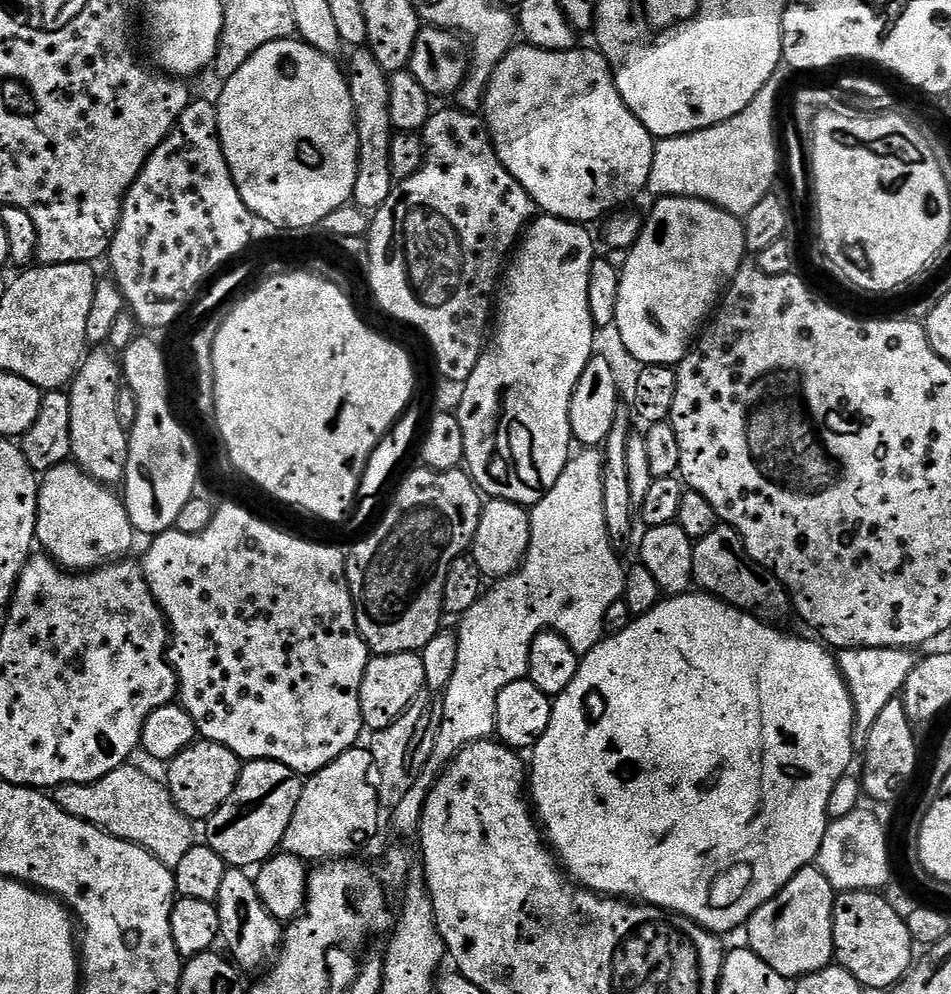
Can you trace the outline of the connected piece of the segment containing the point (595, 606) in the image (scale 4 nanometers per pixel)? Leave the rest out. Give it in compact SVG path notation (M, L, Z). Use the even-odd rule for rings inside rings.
M581 451L582 454L569 459L559 475L558 482L547 492L539 503L533 505L531 518L531 540L523 564L511 576L503 577L487 589L480 601L459 617L460 630L457 638L458 658L453 677L442 692L444 717L440 723L440 733L434 742L434 750L426 762L424 770L418 774L414 786L406 793L406 798L390 809L392 828L400 836L415 837L420 830L420 819L428 792L436 785L436 779L451 764L452 759L466 746L479 740L487 740L496 731L496 711L498 694L510 682L518 682L528 675L530 646L539 632L554 631L564 636L566 642L578 654L589 652L606 633L606 610L618 602L624 594L625 565L622 566L619 553L609 541L605 529L605 511L602 505L602 478L604 477L604 455L601 451Z

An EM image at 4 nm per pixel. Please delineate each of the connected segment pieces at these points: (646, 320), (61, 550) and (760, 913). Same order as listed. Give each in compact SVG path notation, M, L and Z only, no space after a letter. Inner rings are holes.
M665 196L655 203L652 213L647 213L643 221L636 244L627 250L628 257L624 267L620 269L614 332L620 335L625 350L634 359L640 360L641 365L676 366L688 355L698 333L713 315L722 293L732 283L736 271L745 263L744 225L741 217L731 216L729 212L723 212L721 208L707 204L704 200L690 200L687 196Z
M75 462L54 466L38 480L36 544L61 568L75 572L93 572L103 564L115 564L129 555L138 533L130 522L123 499L107 484L100 484Z
M809 866L800 871L794 878L790 878L788 885L776 895L773 900L768 900L749 919L746 925L748 931L747 947L766 962L778 974L789 978L799 978L806 974L814 974L818 970L829 967L833 963L836 947L832 933L832 911L836 905L837 893L830 886L830 882L820 873L820 869Z

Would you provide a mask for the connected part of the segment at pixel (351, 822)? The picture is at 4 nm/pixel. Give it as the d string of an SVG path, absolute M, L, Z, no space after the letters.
M363 746L346 750L338 758L334 758L334 762L305 779L302 798L298 798L294 818L290 818L290 826L286 826L283 851L305 862L331 862L355 857L359 848L366 847L379 834L380 812L382 813L382 805L376 794L371 751Z

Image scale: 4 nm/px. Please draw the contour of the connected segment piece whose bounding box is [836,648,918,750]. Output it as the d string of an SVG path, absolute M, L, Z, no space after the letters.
M841 648L836 656L836 665L840 667L842 678L848 687L848 693L854 706L853 749L863 749L866 738L878 722L878 714L892 700L903 693L906 678L914 670L918 656L911 648Z

